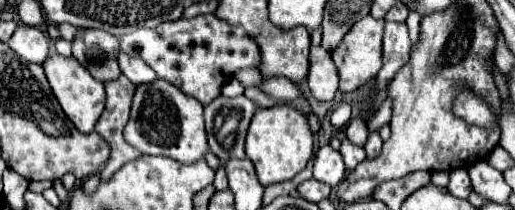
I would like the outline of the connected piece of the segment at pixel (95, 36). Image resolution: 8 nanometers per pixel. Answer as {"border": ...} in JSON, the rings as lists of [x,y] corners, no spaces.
{"border":[[[78,29],[72,41],[72,55],[100,81],[118,77],[118,39],[98,29]]]}

